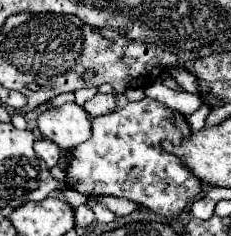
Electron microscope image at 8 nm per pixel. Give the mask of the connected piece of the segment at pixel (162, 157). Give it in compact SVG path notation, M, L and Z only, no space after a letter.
M117 94L117 110L105 116L97 116L93 122L93 134L87 142L79 144L71 150L71 160L67 168L67 182L71 188L85 196L119 196L131 202L137 202L161 216L177 216L185 204L201 192L201 180L195 178L187 166L173 154L165 152L161 142L169 140L173 144L181 144L191 136L191 128L187 118L153 98L143 98L139 102L129 102L123 94Z

